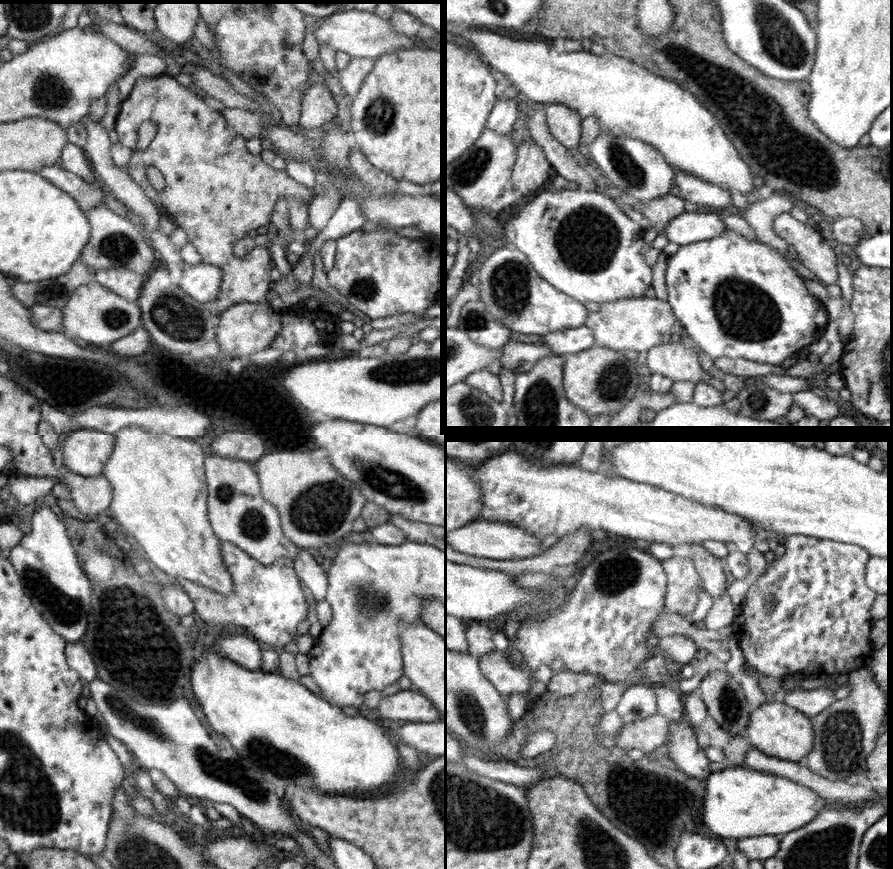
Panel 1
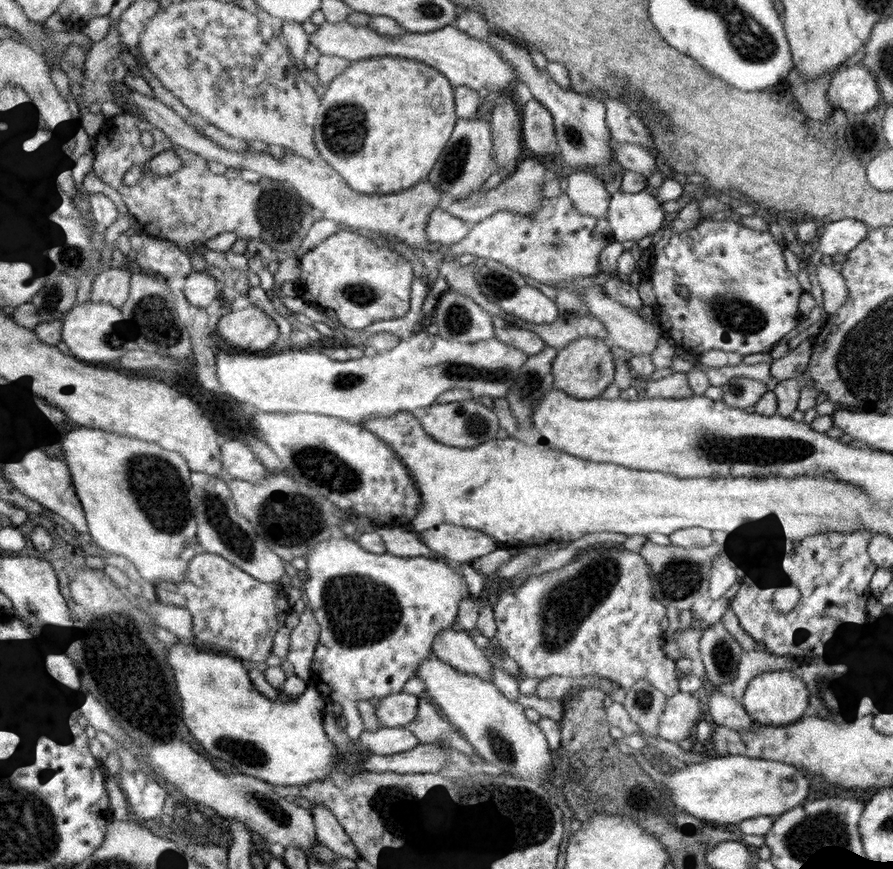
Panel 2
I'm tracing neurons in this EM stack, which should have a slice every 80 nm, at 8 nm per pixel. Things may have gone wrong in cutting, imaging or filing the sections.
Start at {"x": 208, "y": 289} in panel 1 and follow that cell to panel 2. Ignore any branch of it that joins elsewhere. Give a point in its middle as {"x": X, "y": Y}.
{"x": 200, "y": 290}

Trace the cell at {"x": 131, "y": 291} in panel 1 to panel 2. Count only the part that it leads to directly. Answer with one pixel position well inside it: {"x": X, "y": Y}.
{"x": 113, "y": 286}

